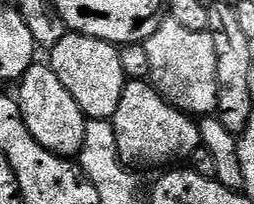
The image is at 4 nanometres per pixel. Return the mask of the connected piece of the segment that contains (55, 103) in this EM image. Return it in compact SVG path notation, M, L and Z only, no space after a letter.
M35 61L17 80L16 98L20 105L20 113L24 117L24 125L28 125L28 133L44 145L53 155L62 159L73 160L78 157L84 145L85 129L88 122L86 115L76 105L76 97L64 89L60 77L45 62Z

